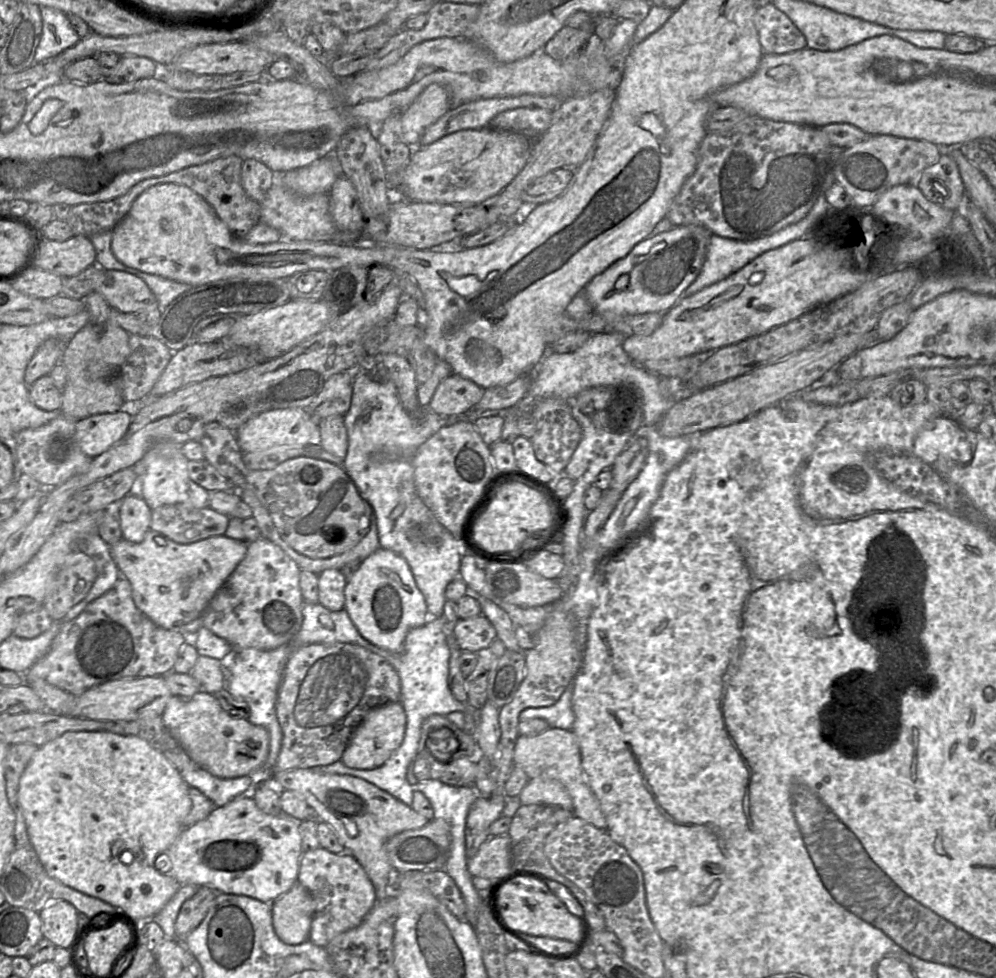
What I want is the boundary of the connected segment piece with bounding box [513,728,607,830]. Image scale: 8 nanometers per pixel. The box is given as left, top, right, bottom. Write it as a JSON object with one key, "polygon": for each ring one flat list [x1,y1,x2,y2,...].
{"polygon":[[549,728,536,736,519,735,513,756,514,765,520,767,529,779,546,776,562,783,573,802,573,815,594,827,606,830,606,818,592,792,582,768,579,742,572,730]]}

